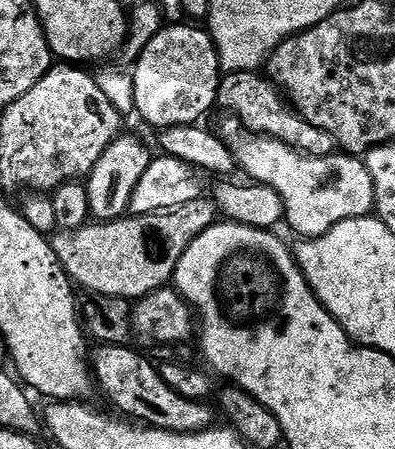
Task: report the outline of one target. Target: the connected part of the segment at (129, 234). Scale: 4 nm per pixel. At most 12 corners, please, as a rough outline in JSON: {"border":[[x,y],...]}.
{"border":[[212,197],[53,236],[79,288],[163,290],[219,218]]}

